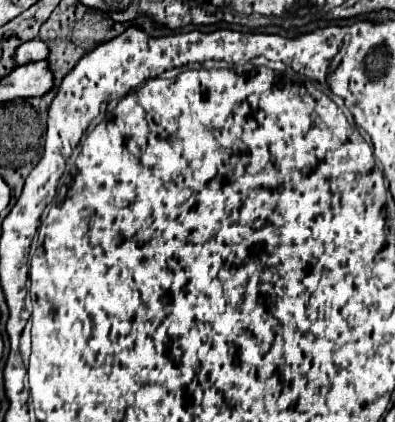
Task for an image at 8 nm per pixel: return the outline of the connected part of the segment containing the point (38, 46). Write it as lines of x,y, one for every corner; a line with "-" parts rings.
30,40
24,42
18,52
16,52
16,62
18,64
30,64
30,62
38,62
38,60
46,60
48,56
48,48
46,44
42,44
42,40

